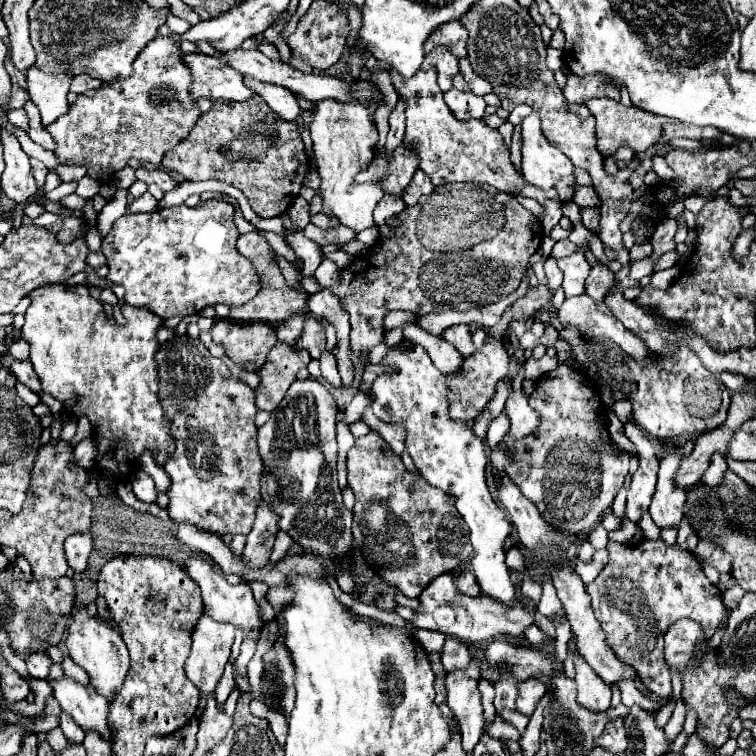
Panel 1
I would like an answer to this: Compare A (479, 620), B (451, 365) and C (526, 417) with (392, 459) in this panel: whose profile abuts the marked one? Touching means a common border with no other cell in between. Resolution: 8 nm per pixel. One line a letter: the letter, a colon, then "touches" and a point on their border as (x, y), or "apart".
A: touches (434, 579)
B: apart
C: apart

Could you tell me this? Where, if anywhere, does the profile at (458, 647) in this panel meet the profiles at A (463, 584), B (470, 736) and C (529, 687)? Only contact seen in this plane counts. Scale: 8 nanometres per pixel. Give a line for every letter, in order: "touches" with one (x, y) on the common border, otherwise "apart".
A: apart
B: touches (461, 667)
C: apart

